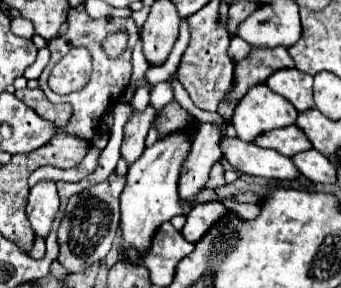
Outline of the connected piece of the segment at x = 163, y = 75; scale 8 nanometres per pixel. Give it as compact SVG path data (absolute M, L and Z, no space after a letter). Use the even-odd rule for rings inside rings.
M182 19L179 27L179 37L164 65L148 69L146 79L149 83L155 85L156 83L166 81L176 73L181 57L186 50L189 41L190 28L187 19Z

